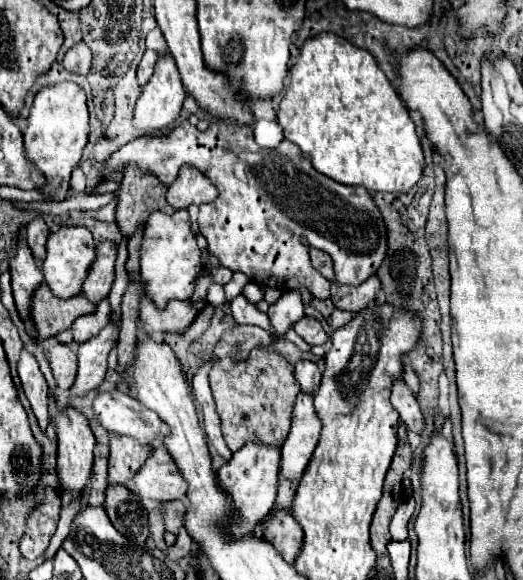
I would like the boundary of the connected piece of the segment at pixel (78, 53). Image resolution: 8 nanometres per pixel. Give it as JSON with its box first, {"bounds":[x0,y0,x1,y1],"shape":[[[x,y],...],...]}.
{"bounds":[64,40,92,74],"shape":[[[84,40],[74,44],[74,48],[70,48],[64,56],[64,68],[76,74],[88,74],[90,62],[92,62],[92,52],[90,48],[86,48]]]}

